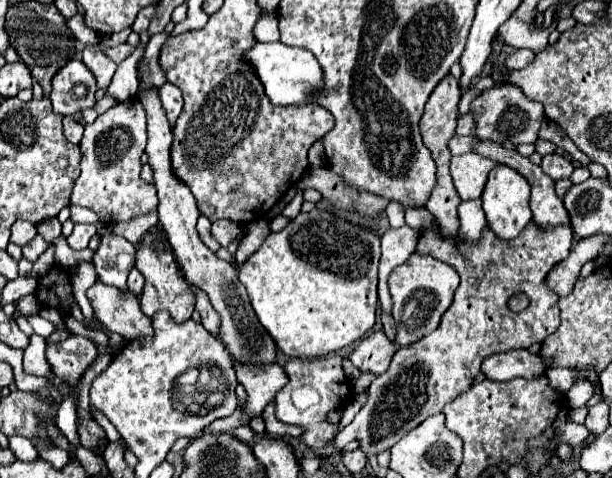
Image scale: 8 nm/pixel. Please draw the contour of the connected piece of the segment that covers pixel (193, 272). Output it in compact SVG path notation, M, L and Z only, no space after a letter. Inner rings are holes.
M148 89L148 91L140 91L138 93L140 103L146 109L146 117L148 117L148 147L146 153L150 157L150 165L154 169L154 185L158 191L158 215L160 215L160 225L164 227L164 233L168 237L168 243L174 249L176 261L182 267L182 273L186 277L186 281L194 287L198 287L200 291L204 291L212 303L212 307L220 313L222 317L222 329L220 329L220 337L222 341L228 345L228 351L238 359L244 361L248 365L270 365L274 363L276 357L276 345L272 341L272 337L268 335L268 331L260 325L244 285L238 281L238 271L234 265L218 259L198 237L196 231L196 221L200 217L196 199L192 197L190 189L182 183L176 181L176 177L172 177L172 167L170 167L170 145L172 145L172 131L168 125L168 119L164 117L164 109L160 105L158 99L158 89Z

